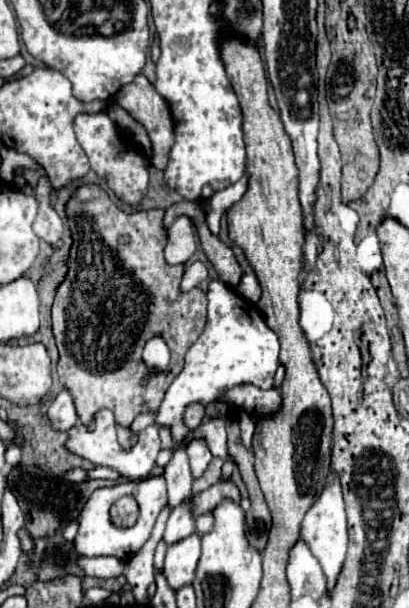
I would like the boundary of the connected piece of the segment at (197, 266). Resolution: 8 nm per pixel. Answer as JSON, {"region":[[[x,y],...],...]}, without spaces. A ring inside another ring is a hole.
{"region":[[[192,262],[186,272],[184,272],[184,278],[180,282],[180,290],[182,292],[188,292],[192,288],[196,288],[200,282],[206,280],[206,266],[202,262]]]}

